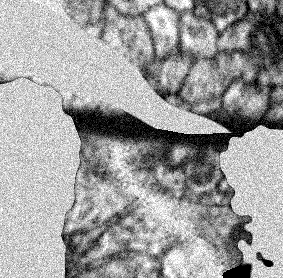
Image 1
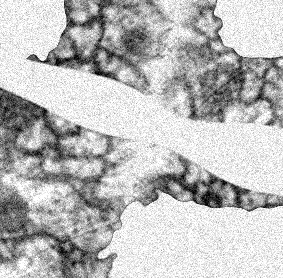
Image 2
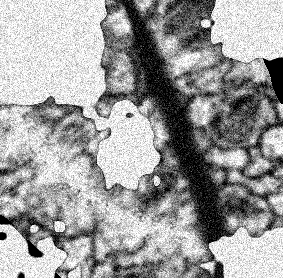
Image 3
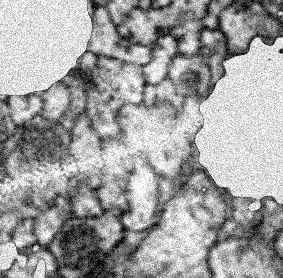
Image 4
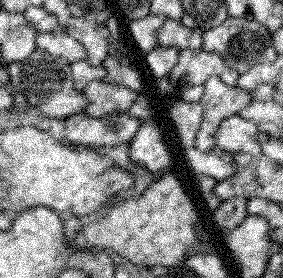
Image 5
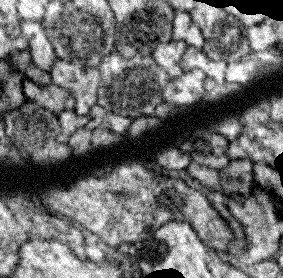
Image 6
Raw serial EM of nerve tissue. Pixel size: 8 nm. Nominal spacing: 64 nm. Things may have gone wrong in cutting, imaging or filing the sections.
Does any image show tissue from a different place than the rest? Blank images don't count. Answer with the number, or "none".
none

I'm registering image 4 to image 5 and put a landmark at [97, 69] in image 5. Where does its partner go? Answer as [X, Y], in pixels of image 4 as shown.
[81, 192]

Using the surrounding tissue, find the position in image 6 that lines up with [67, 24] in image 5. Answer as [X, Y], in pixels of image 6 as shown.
[57, 71]

